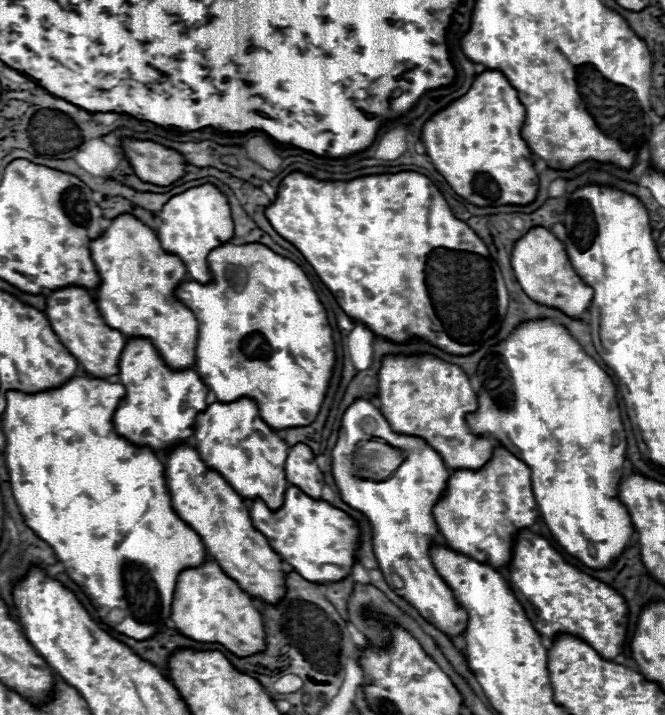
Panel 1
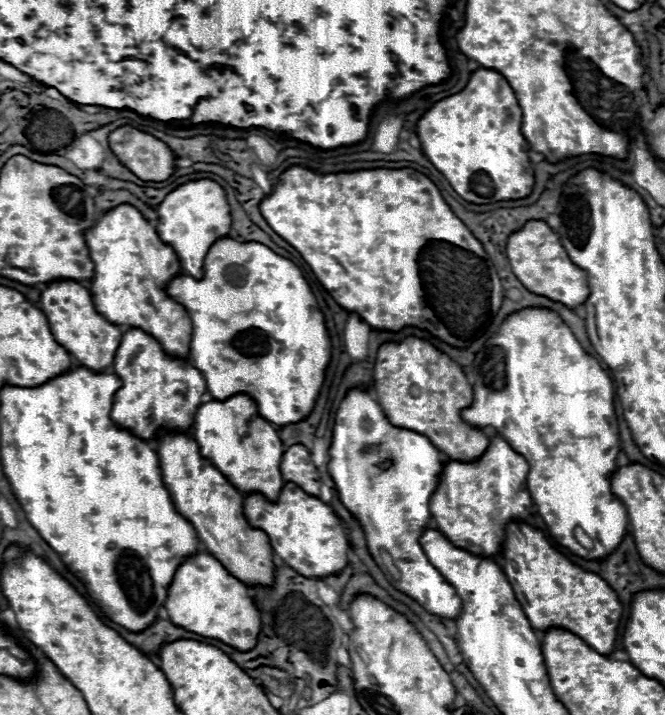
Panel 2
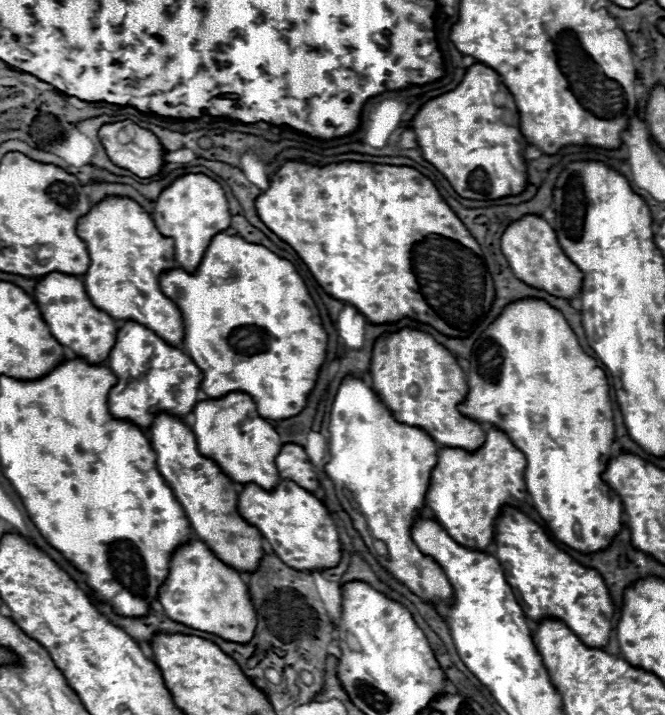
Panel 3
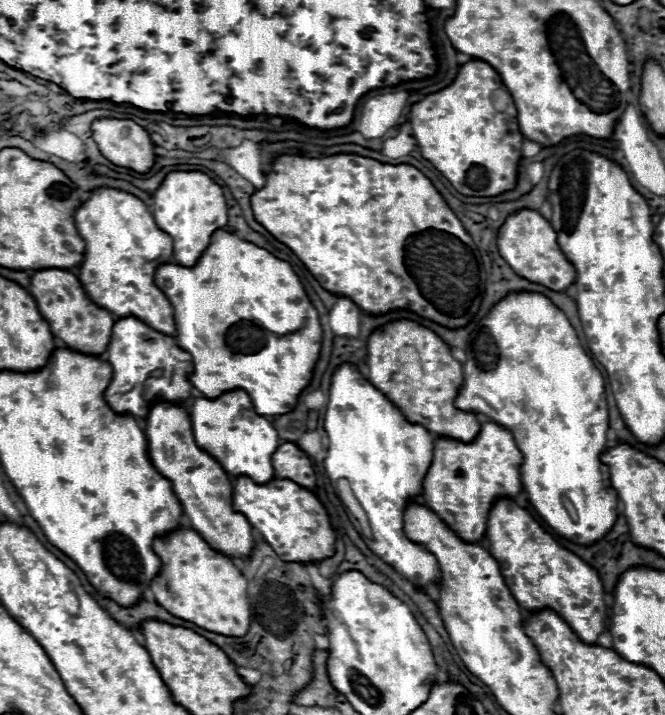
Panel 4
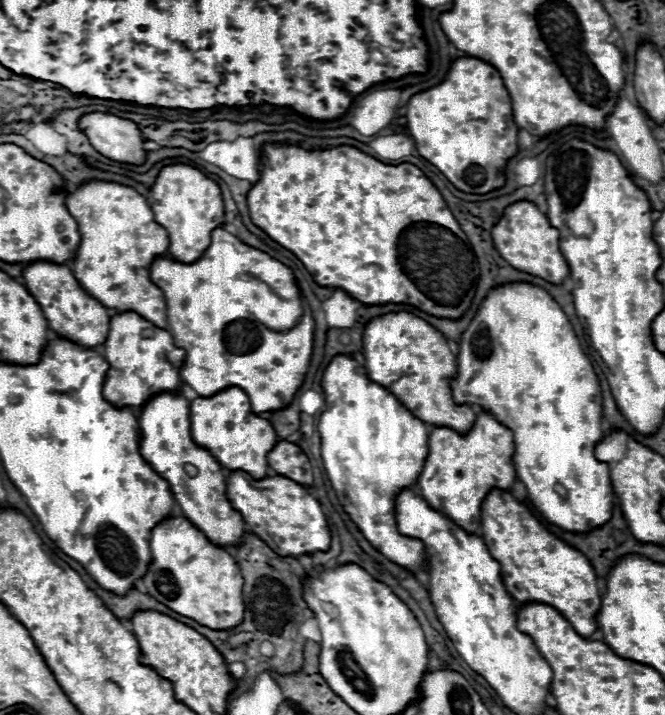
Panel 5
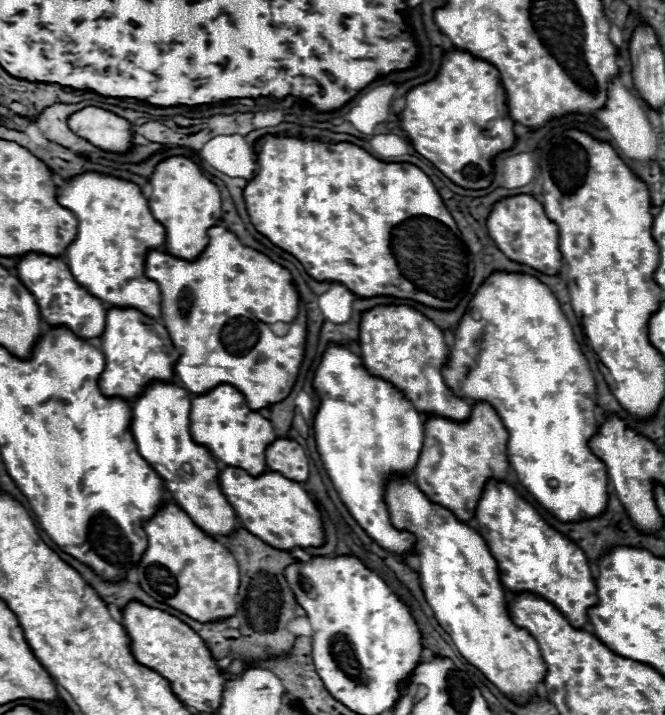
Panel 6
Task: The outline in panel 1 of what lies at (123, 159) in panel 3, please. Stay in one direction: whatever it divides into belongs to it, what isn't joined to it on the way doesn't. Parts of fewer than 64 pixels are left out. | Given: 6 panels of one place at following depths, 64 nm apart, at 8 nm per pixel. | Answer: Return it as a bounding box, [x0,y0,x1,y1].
[124,140,186,186]

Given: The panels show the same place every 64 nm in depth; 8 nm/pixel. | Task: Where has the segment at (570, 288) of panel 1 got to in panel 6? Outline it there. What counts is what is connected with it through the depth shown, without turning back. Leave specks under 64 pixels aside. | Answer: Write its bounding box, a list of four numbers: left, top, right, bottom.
[486,194,562,276]

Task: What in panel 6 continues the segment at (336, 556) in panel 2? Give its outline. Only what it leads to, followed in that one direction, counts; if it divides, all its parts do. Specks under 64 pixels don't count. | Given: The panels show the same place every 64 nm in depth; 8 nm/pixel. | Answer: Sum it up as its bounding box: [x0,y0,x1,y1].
[220,466,326,548]

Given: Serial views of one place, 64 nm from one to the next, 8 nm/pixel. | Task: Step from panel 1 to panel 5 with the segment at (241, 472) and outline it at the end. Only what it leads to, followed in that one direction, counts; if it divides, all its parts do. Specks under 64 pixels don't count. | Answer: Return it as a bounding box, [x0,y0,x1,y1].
[190,388,278,480]

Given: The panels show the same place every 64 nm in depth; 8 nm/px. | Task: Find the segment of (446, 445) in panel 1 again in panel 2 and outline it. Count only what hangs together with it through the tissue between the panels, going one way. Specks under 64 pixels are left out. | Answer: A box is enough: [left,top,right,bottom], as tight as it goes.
[374,338,490,462]

